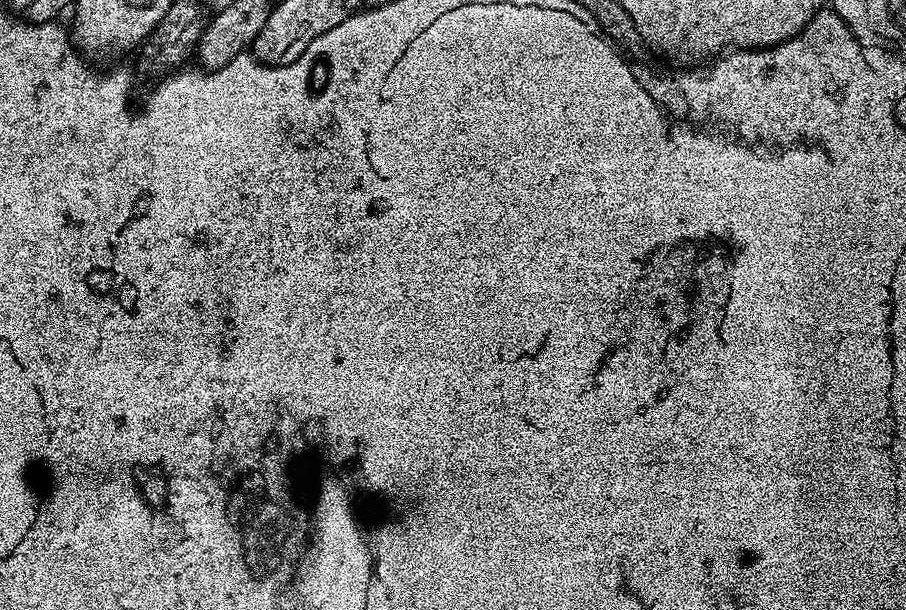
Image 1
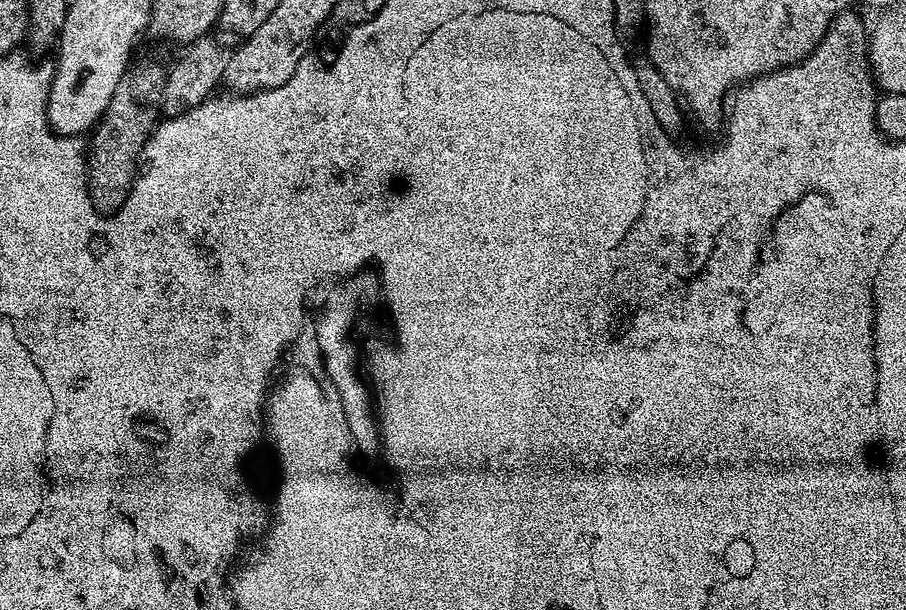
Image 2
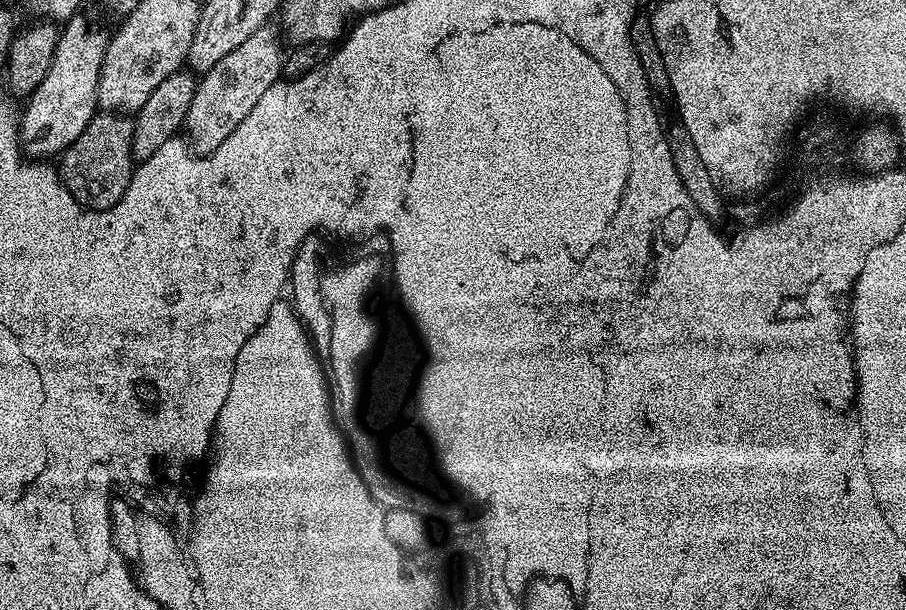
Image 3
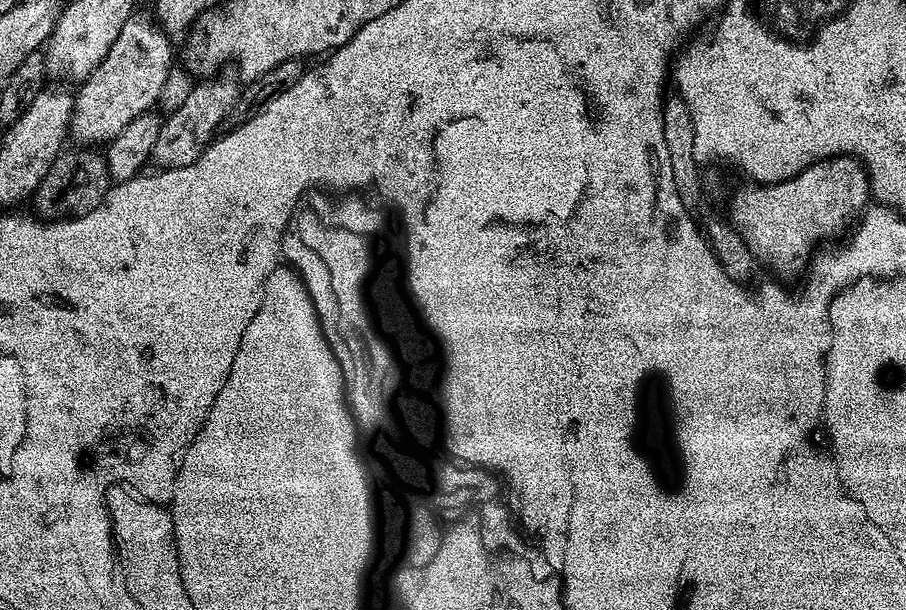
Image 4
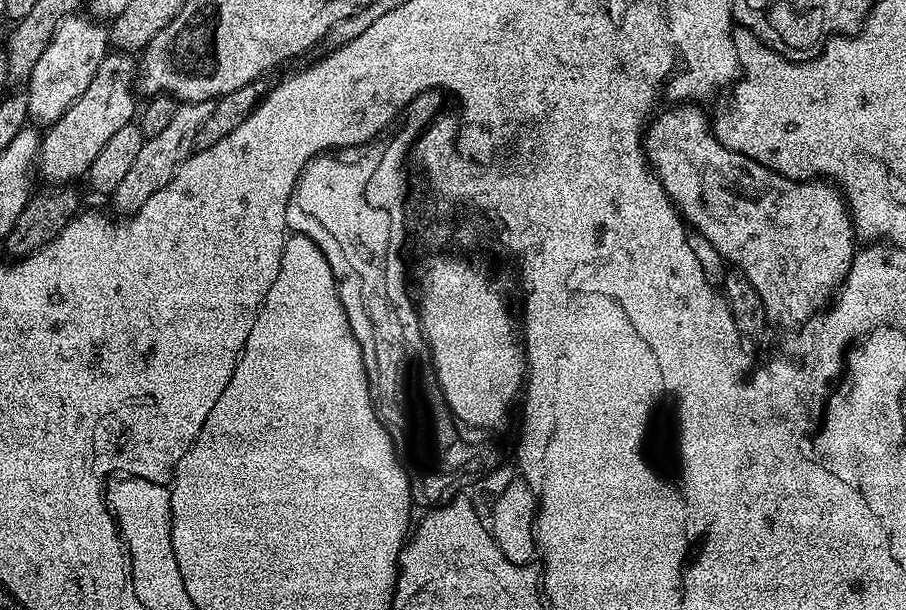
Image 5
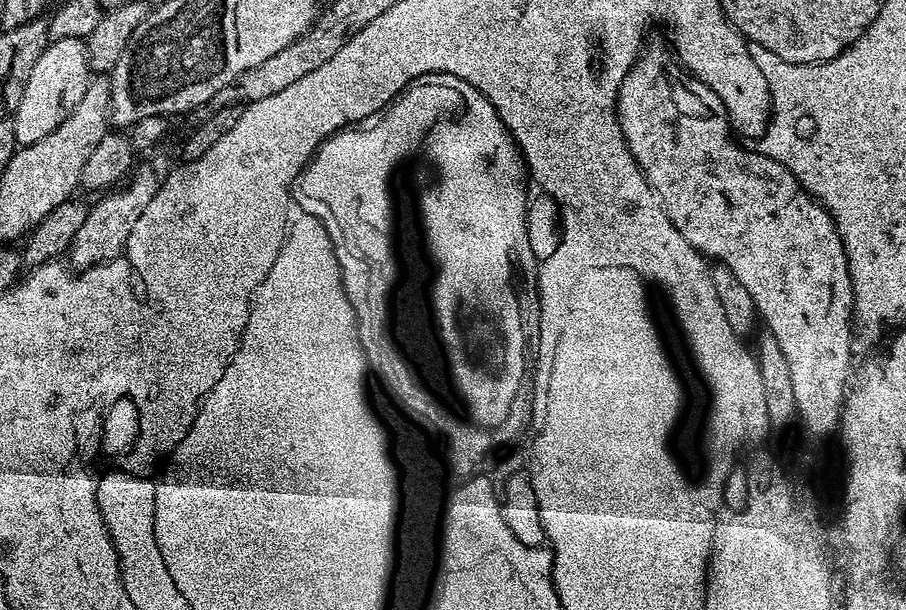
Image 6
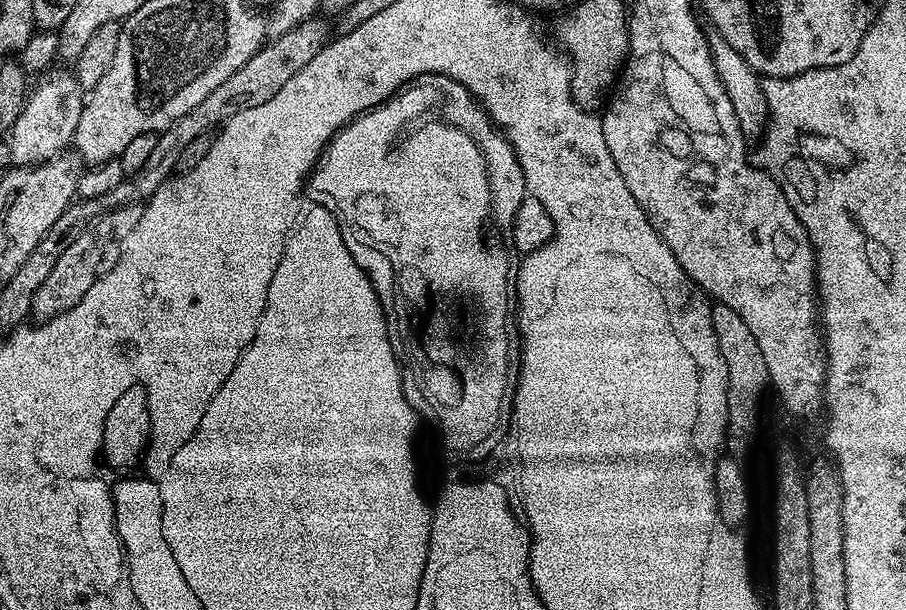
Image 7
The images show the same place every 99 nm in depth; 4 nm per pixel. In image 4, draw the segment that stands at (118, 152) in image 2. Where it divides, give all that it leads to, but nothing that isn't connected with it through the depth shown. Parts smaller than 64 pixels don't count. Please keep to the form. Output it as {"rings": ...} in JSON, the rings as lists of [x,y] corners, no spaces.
{"rings":[[[88,146],[76,150],[80,152],[68,151],[61,151],[56,157],[50,170],[46,170],[46,178],[42,178],[42,182],[36,187],[30,200],[30,204],[36,207],[33,208],[35,215],[48,222],[94,210],[104,201],[104,196],[110,190],[108,162],[101,153],[100,156],[96,153],[99,151]]]}

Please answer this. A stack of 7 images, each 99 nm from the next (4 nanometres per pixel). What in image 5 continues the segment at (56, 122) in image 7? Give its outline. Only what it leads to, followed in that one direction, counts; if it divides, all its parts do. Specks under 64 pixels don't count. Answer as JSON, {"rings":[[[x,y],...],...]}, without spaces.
{"rings":[[[84,14],[65,18],[58,30],[54,30],[50,46],[42,50],[42,58],[38,58],[32,75],[26,81],[29,117],[33,121],[37,120],[37,125],[51,126],[58,122],[58,118],[66,114],[66,110],[78,99],[82,90],[90,86],[90,78],[94,78],[98,66],[109,51],[109,29],[101,21]]]}

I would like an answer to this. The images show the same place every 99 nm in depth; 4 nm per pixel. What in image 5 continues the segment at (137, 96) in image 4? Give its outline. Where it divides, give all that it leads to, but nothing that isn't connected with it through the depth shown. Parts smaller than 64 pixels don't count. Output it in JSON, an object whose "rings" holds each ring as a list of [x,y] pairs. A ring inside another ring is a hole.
{"rings":[[[120,50],[109,51],[104,61],[98,66],[94,78],[90,78],[90,86],[82,90],[82,94],[43,133],[40,141],[40,154],[38,157],[39,175],[52,180],[53,185],[64,186],[69,182],[85,175],[88,167],[98,158],[98,150],[110,142],[111,136],[122,130],[122,126],[133,123],[138,116],[134,81],[138,76],[138,64],[131,55]],[[132,88],[133,92],[132,93]],[[136,95],[136,96],[135,96]],[[48,132],[48,133],[47,133]]]}

